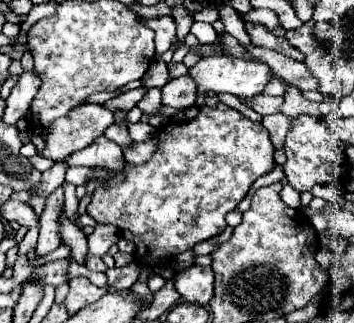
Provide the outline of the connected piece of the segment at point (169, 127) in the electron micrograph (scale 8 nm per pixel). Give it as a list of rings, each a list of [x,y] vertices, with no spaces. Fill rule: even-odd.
[[[220,103],[216,109],[208,105],[200,109],[198,117],[180,123],[166,123],[158,131],[158,151],[144,165],[126,163],[122,171],[126,171],[126,181],[118,187],[106,187],[108,169],[98,169],[92,179],[104,179],[100,187],[96,187],[94,197],[86,209],[86,213],[98,223],[116,225],[122,235],[136,243],[136,261],[142,265],[160,265],[170,257],[194,247],[200,241],[206,241],[226,227],[226,213],[234,211],[238,203],[246,197],[250,185],[264,173],[274,167],[274,145],[268,139],[268,131],[262,123],[254,123],[246,119],[236,109]]]

